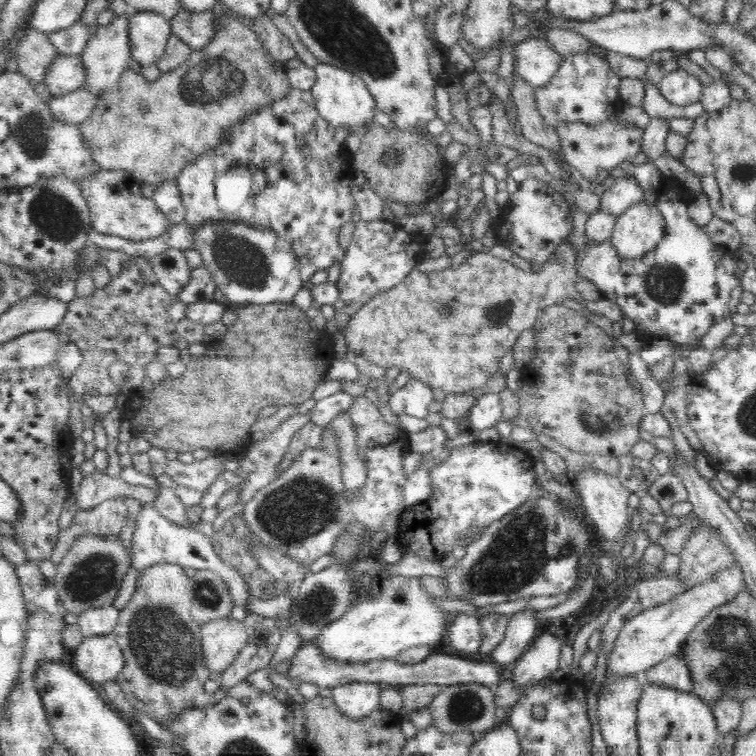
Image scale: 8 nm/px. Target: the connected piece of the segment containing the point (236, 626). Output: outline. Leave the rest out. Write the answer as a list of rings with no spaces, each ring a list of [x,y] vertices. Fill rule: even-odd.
[[[224,618],[200,626],[203,661],[210,672],[221,673],[234,662],[247,641],[243,621]]]

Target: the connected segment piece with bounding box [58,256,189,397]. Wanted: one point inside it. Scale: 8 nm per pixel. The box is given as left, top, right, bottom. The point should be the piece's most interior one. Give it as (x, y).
(127, 320)

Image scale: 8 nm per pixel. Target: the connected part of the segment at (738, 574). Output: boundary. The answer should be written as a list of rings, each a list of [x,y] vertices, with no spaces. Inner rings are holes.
[[[730,565],[725,571],[720,571],[712,579],[703,584],[689,588],[687,592],[677,598],[668,600],[664,604],[658,604],[654,608],[648,608],[634,618],[630,618],[614,644],[614,650],[608,656],[606,662],[606,677],[625,677],[635,675],[641,677],[649,668],[662,662],[669,656],[678,654],[682,643],[696,628],[696,625],[710,614],[714,608],[722,606],[734,599],[745,590],[745,576],[740,565]]]

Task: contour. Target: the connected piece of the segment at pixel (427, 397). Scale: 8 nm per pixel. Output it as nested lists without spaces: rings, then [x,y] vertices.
[[[410,379],[402,388],[396,390],[393,395],[389,398],[389,404],[392,412],[397,416],[412,416],[414,418],[423,418],[430,413],[428,411],[428,406],[433,400],[432,388],[430,388],[426,383],[418,379]]]

